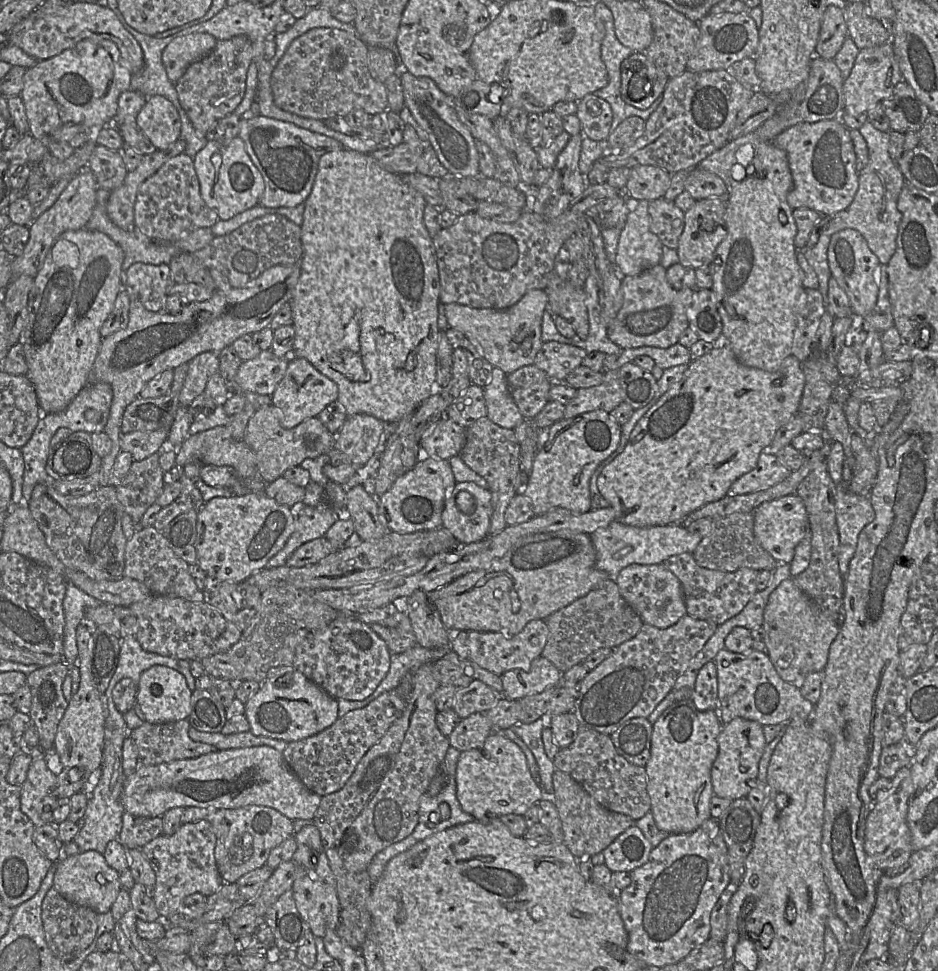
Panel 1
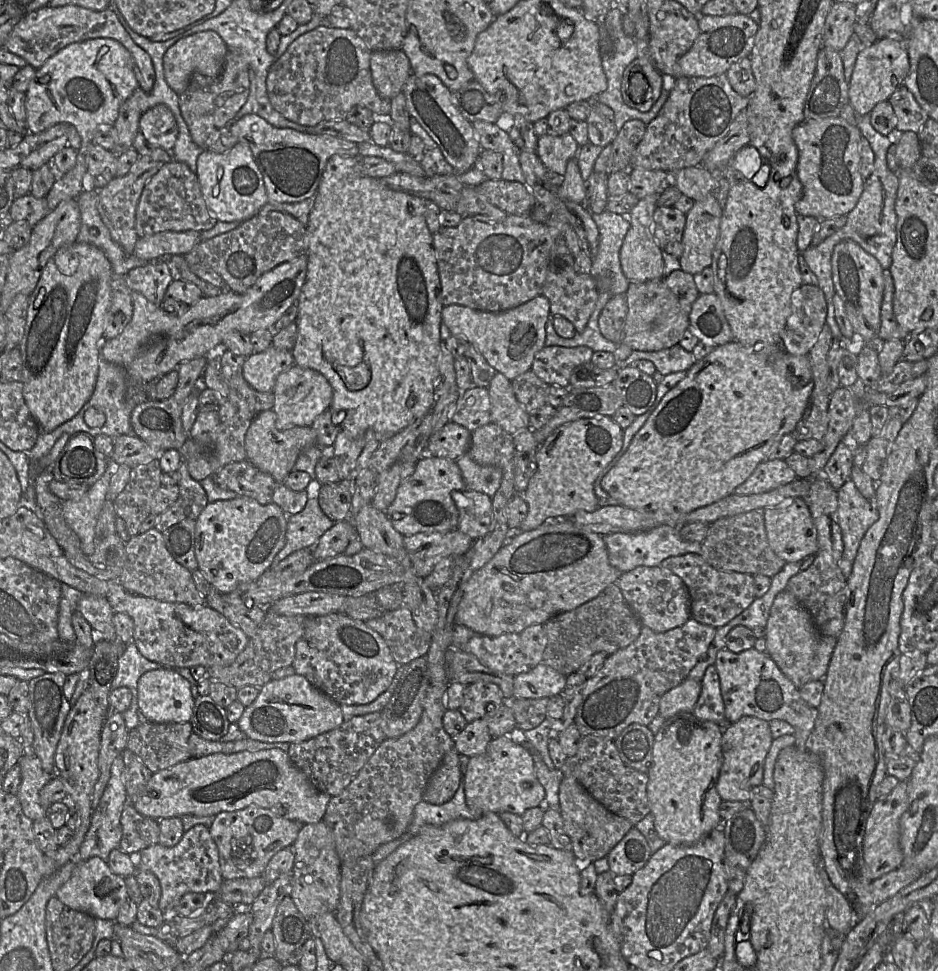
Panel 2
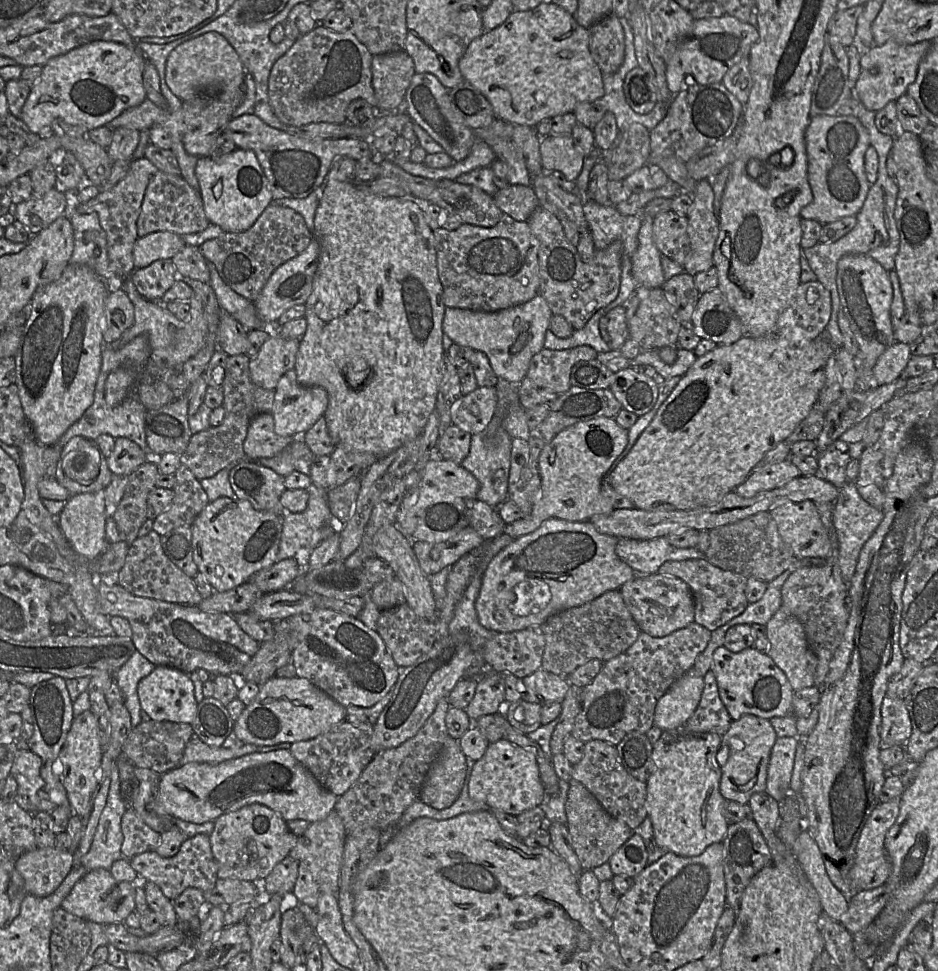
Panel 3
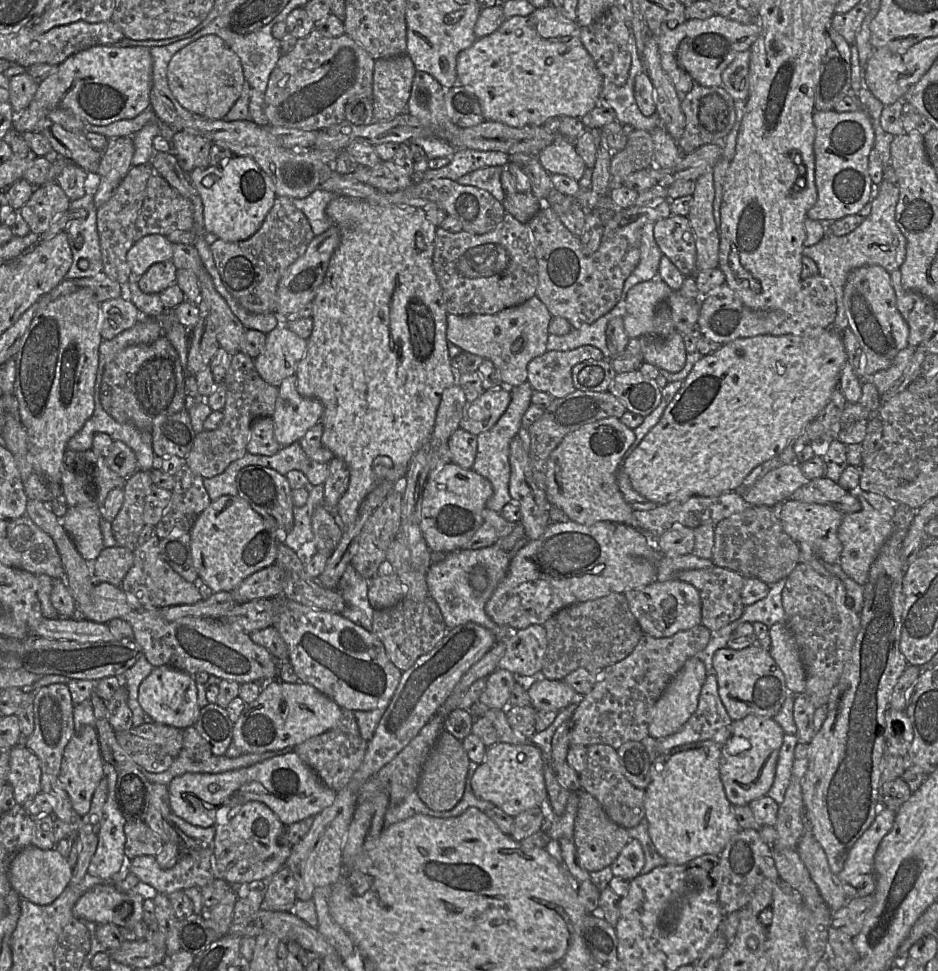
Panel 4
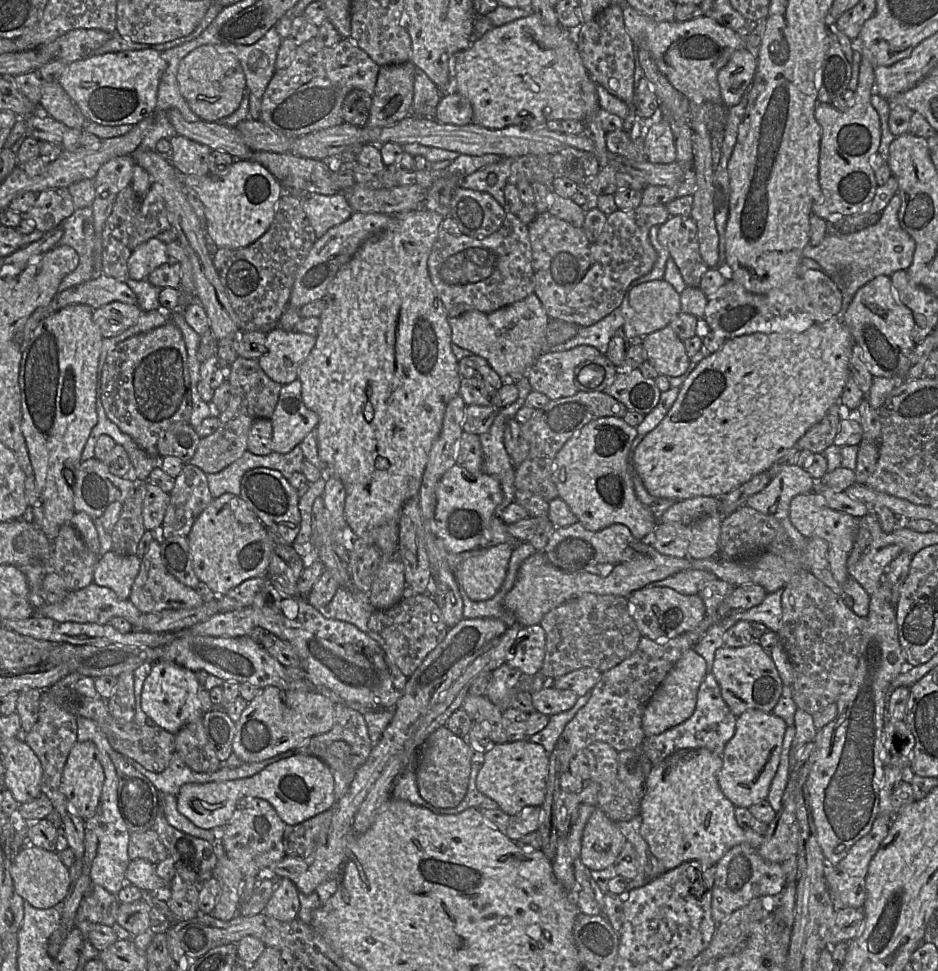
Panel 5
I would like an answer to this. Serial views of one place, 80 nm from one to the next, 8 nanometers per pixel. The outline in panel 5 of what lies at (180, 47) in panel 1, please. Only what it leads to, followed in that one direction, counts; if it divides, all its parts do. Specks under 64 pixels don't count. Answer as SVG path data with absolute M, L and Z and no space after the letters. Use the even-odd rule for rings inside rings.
M227 44L202 45L185 56L177 71L181 94L191 110L202 120L216 122L232 114L239 106L246 78L239 60L226 51Z

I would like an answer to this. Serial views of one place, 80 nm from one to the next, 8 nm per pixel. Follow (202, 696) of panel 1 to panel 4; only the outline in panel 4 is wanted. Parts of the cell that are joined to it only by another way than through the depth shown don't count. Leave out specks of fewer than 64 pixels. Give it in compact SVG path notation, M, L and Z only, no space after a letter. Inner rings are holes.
M208 703L200 709L194 727L208 741L213 755L226 754L233 742L234 723L230 720L225 708L217 703Z

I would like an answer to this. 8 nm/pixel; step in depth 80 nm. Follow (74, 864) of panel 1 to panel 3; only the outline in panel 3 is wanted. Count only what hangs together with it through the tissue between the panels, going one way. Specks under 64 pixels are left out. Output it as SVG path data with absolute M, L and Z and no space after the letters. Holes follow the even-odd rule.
M95 869L87 872L63 900L62 907L69 913L90 922L101 925L124 923L125 919L136 909L135 885L117 881L109 870Z

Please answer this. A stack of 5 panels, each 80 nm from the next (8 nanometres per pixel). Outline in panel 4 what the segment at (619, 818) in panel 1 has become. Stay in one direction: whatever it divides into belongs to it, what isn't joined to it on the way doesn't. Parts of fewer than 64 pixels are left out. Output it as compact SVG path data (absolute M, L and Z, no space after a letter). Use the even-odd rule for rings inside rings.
M577 791L579 798L578 810L574 823L573 842L583 868L589 873L610 866L631 840L627 829L612 821L600 803L587 791Z

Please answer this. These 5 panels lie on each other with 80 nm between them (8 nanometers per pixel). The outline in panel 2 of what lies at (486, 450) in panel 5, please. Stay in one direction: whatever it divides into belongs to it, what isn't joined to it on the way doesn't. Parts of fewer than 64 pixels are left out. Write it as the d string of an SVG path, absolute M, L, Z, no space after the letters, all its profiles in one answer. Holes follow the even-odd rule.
M468 453L455 460L460 468L466 489L493 497L502 481L502 470L495 466L480 465Z

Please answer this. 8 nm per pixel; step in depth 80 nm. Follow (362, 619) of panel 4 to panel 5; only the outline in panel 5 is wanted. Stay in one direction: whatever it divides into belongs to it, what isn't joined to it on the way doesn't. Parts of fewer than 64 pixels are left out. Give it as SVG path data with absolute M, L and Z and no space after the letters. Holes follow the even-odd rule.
M339 586L335 595L324 609L318 609L330 619L341 620L355 625L367 633L368 621L374 611L369 595Z

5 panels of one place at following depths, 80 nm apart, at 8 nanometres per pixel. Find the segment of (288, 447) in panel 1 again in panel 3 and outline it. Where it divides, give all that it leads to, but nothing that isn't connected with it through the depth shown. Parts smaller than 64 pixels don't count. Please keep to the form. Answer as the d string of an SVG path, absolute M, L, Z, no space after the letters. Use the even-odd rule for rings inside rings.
M264 413L251 421L244 441L244 452L250 460L272 458L288 447L295 438L299 437L277 435L273 415Z

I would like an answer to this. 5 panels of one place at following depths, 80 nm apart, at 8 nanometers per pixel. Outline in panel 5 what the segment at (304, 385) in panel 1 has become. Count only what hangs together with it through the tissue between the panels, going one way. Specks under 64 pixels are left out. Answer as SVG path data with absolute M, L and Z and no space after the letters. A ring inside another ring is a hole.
M298 378L281 387L271 421L272 450L280 454L292 451L317 427L318 415L305 406L301 396L301 381Z

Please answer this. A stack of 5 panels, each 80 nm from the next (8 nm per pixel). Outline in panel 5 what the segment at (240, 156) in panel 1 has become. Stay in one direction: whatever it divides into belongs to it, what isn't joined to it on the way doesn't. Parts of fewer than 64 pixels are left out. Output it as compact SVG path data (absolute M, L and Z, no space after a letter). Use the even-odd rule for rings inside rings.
M235 159L227 172L199 176L180 174L184 185L194 190L203 206L207 232L218 248L241 248L250 245L271 226L282 185L261 164L250 159Z

